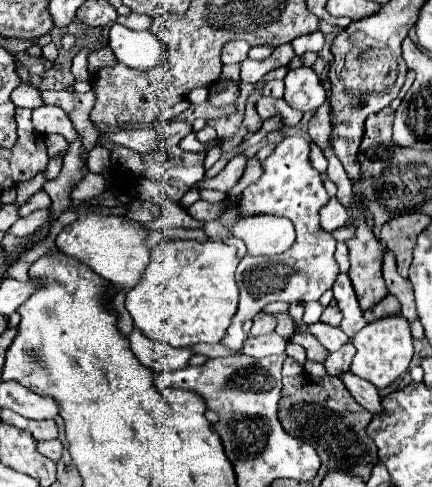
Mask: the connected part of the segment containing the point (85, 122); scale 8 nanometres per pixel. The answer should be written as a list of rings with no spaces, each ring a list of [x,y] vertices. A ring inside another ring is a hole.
[[[93,76],[90,77],[91,89],[85,94],[79,94],[79,92],[63,92],[65,96],[65,102],[63,104],[57,104],[59,108],[67,110],[67,116],[71,118],[71,122],[75,124],[75,130],[79,134],[83,134],[83,146],[87,150],[91,150],[97,142],[97,136],[99,136],[99,130],[91,124],[89,120],[89,112],[95,104],[95,84],[93,82]]]

